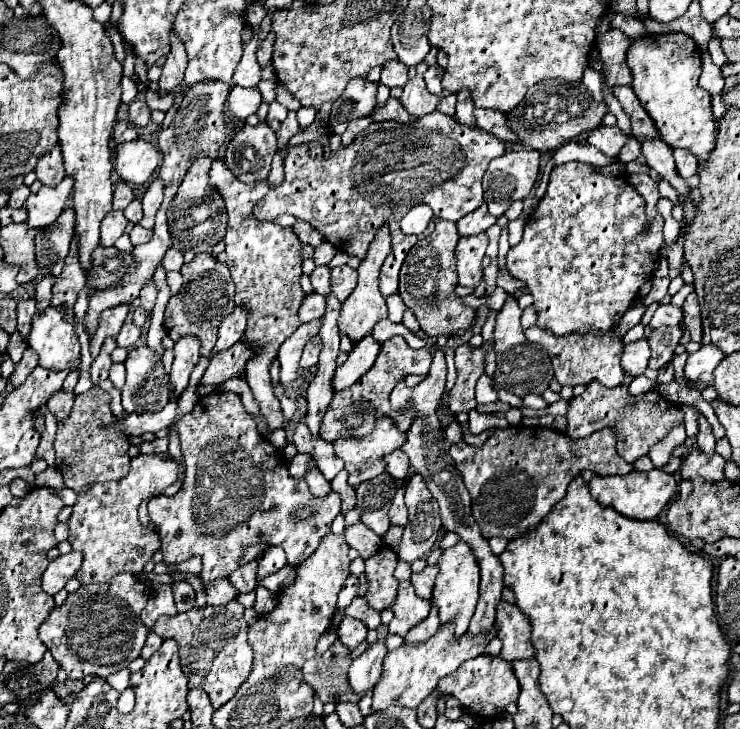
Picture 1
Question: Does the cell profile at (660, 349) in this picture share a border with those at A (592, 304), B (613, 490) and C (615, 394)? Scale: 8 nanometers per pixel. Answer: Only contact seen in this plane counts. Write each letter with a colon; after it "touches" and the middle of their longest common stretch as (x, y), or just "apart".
A: apart
B: apart
C: apart

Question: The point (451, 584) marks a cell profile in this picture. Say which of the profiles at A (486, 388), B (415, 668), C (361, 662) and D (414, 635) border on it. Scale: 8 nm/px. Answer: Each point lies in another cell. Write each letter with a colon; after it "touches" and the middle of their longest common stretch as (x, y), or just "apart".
A: apart
B: touches (454, 629)
C: apart
D: touches (438, 612)

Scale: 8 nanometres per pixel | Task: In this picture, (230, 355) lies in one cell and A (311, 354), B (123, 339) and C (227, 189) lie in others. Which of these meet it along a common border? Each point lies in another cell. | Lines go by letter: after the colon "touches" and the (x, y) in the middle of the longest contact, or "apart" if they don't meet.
A: apart
B: apart
C: touches (250, 357)

